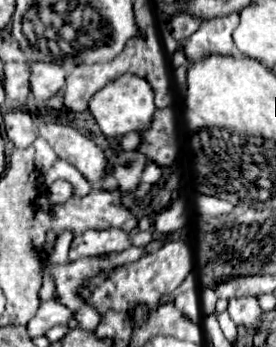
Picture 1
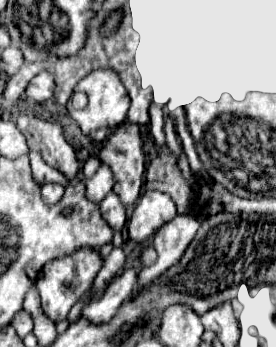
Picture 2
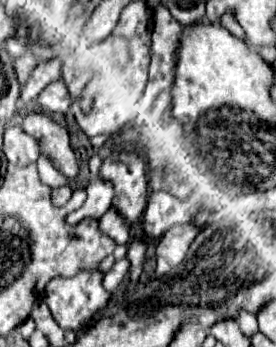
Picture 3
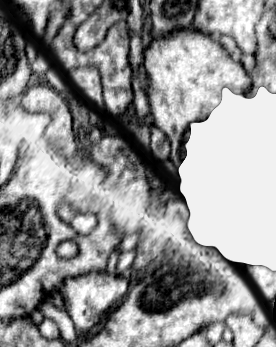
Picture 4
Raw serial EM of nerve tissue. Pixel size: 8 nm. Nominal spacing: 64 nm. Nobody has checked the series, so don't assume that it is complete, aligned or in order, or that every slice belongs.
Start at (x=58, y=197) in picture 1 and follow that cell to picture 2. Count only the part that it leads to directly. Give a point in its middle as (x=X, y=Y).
(x=49, y=191)

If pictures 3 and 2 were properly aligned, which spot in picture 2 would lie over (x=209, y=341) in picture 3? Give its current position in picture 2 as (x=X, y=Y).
(x=203, y=335)

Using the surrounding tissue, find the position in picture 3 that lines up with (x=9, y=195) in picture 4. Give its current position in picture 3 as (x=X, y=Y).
(x=0, y=206)

